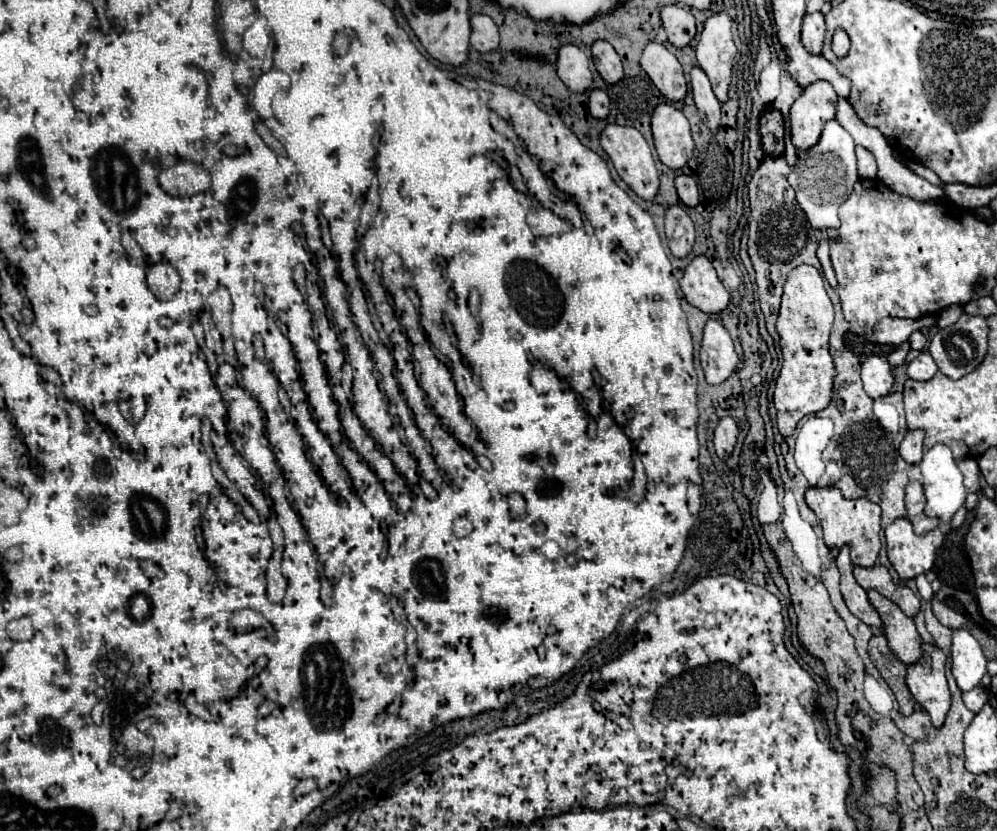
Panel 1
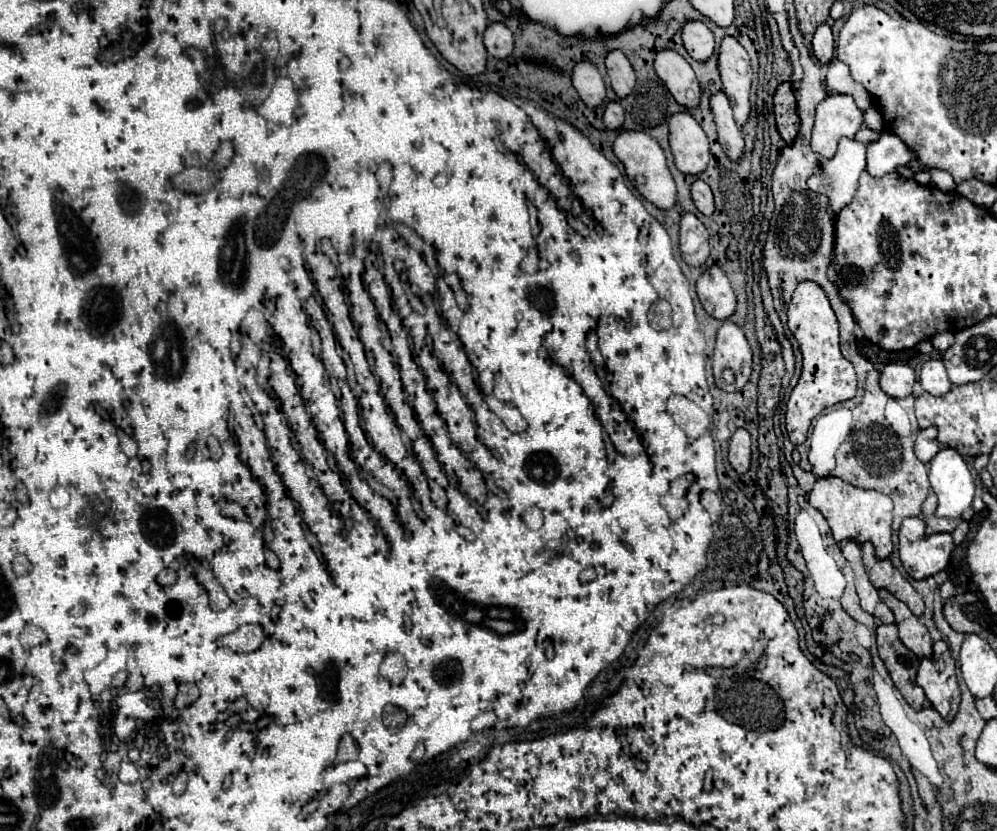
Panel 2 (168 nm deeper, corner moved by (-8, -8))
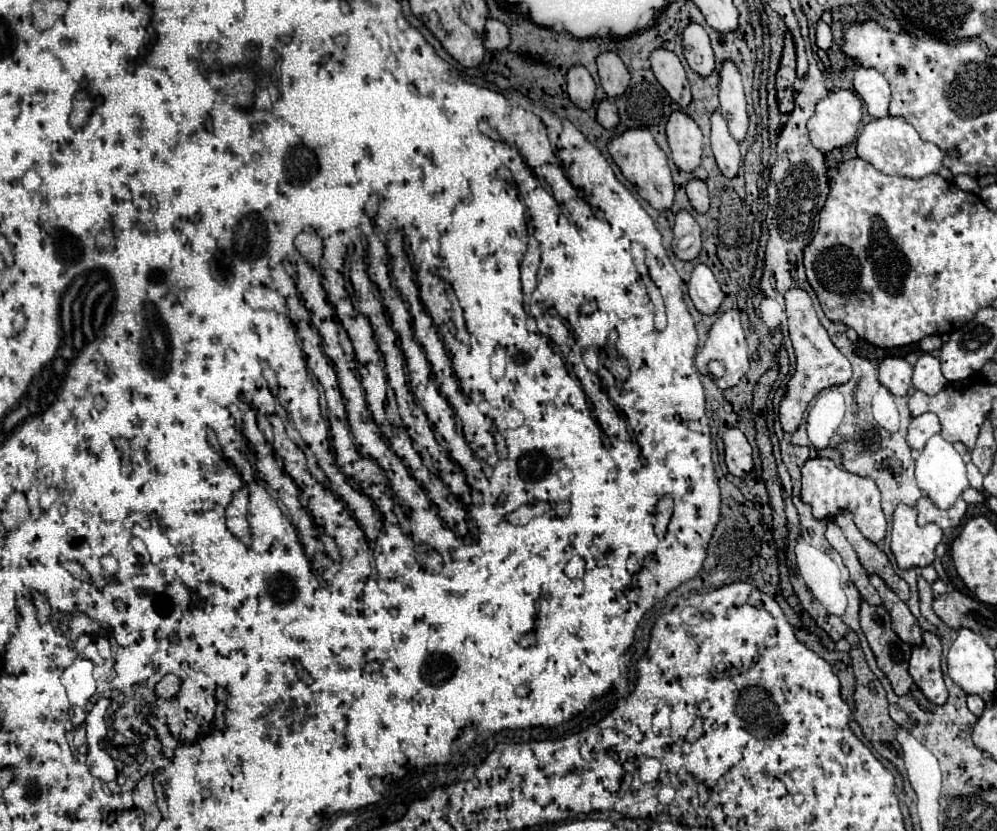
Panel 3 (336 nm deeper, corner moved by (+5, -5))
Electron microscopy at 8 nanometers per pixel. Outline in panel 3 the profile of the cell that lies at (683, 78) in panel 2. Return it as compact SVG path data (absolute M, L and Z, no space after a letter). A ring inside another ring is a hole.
M653 51L649 57L651 71L655 73L657 81L663 85L663 89L669 93L669 97L681 105L687 107L691 103L691 91L689 81L685 77L685 69L679 61L679 57L671 51Z

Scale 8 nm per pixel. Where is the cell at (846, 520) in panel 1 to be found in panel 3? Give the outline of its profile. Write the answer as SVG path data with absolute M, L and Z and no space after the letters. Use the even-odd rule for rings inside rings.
M807 459L801 473L803 473L801 499L803 503L811 503L815 519L831 519L831 517L837 517L839 511L847 511L847 513L853 513L857 529L869 541L879 543L885 537L887 521L881 511L881 503L879 503L881 497L873 479L847 473L839 469L831 459Z

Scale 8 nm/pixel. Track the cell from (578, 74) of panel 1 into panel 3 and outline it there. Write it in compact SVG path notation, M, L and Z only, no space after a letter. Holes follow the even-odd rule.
M573 65L567 71L567 93L569 99L579 109L589 109L595 99L595 81L589 75L589 71L581 65Z

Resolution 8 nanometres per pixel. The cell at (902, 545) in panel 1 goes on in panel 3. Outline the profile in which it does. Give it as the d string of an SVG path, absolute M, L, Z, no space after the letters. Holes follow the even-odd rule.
M899 505L893 513L893 527L891 527L891 551L895 555L895 561L899 569L913 569L913 567L925 567L931 565L935 559L935 547L943 539L943 531L929 523L925 527L917 525L917 511L909 505Z

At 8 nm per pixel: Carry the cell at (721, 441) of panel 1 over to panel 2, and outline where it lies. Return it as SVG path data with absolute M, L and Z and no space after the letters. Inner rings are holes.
M738 428L730 438L730 452L728 452L728 460L738 474L748 472L750 468L750 460L752 460L750 446L752 446L752 440L750 440L748 430Z

